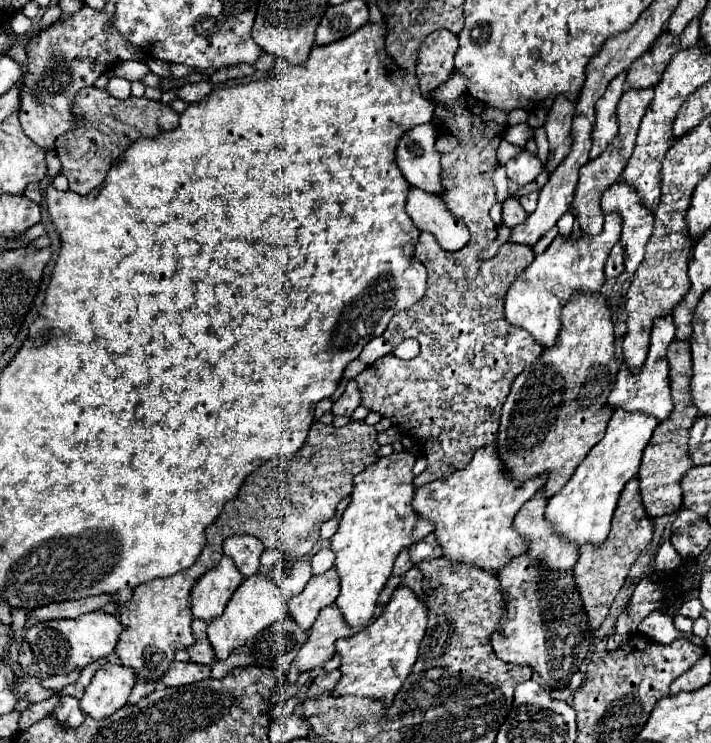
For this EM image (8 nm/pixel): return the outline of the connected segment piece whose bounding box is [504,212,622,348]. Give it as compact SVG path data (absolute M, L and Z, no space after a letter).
M612 212L606 214L604 228L598 236L584 234L578 240L572 240L570 236L556 236L548 250L538 254L536 260L512 282L504 302L506 320L514 326L528 330L542 346L552 346L556 342L556 334L560 334L560 310L564 302L568 302L576 290L598 292L602 288L606 280L604 264L612 246L620 240L620 232L620 216Z

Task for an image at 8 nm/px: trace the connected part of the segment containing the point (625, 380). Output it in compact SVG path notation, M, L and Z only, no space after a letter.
M666 314L666 316L660 316L656 318L654 322L654 328L652 328L652 340L650 340L650 350L648 350L648 358L644 362L644 366L632 374L628 370L628 366L620 366L620 372L618 372L618 378L616 378L616 384L608 396L608 406L612 408L624 408L628 412L646 412L646 414L652 414L656 416L658 420L664 420L668 418L668 414L672 412L672 396L670 396L670 390L668 390L668 360L666 360L666 348L668 344L674 340L674 328L676 324L672 322L672 314Z

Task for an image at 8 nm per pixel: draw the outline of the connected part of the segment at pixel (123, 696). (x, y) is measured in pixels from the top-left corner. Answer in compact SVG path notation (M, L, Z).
M106 664L96 670L90 686L80 700L80 710L94 720L108 718L128 702L134 684L136 676L132 670L126 670L118 664Z

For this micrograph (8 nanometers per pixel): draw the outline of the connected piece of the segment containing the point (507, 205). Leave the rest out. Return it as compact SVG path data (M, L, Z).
M508 198L502 206L502 220L508 228L514 228L518 224L522 224L528 218L528 214L524 212L524 208L520 206L518 198Z

